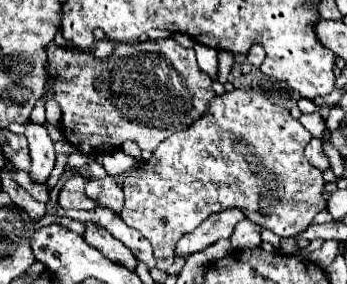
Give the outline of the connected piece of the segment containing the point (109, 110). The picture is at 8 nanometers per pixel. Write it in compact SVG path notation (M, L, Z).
M158 39L158 41L144 41L144 43L118 43L112 51L110 57L106 59L96 59L92 51L82 51L76 47L58 47L56 43L48 43L46 45L46 53L48 53L48 77L52 79L48 87L52 87L52 95L54 101L60 105L62 109L62 119L60 119L60 129L64 133L64 139L80 153L84 155L102 155L102 153L112 153L116 149L120 149L120 145L130 139L134 143L140 145L140 149L148 149L154 151L158 147L160 141L164 141L166 137L170 137L172 133L178 133L182 129L186 129L188 125L192 125L194 121L198 121L198 117L202 117L202 113L206 111L206 105L210 103L210 97L214 97L214 89L212 89L212 79L198 67L196 63L196 55L194 49L184 49L182 45L178 45L174 39Z

